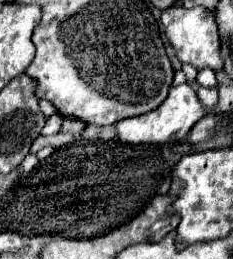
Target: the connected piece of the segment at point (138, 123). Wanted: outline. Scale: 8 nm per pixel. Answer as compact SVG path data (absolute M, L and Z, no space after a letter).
M182 83L182 85L176 85L170 89L168 97L164 99L164 103L158 109L138 115L138 117L122 119L116 125L116 129L118 129L120 141L124 141L124 143L136 143L136 145L140 145L140 143L174 143L174 141L180 141L182 137L186 137L188 131L194 127L194 123L198 123L206 113L208 113L208 109L200 103L196 89L190 83Z

